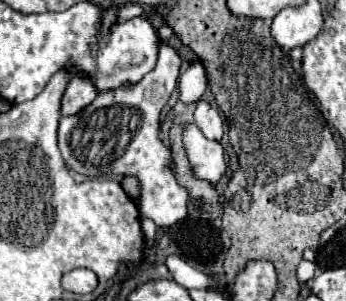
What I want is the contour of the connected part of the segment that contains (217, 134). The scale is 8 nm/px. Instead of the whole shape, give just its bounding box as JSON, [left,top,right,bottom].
[193,101,223,141]

